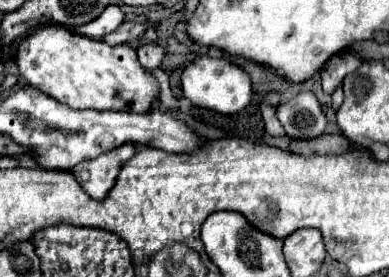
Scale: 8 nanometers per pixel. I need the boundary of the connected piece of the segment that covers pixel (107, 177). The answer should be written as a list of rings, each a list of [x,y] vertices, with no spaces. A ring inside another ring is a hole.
[[[124,144],[110,152],[100,154],[94,160],[80,162],[72,168],[72,174],[80,186],[84,186],[86,194],[90,194],[96,200],[106,198],[106,194],[112,190],[116,176],[124,162],[128,162],[134,156],[134,146]]]

